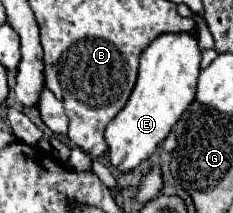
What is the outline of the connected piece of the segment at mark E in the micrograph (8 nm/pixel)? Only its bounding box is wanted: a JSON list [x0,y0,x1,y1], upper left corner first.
[106,31,202,171]

